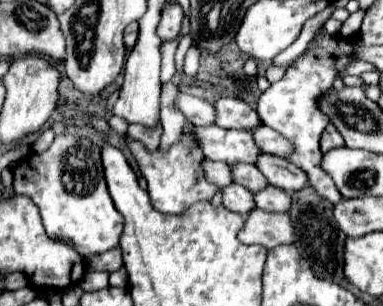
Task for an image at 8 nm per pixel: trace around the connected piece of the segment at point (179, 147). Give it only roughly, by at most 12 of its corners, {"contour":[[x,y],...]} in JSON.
{"contour":[[186,123],[168,151],[124,135],[152,205],[184,213],[216,195]]}

